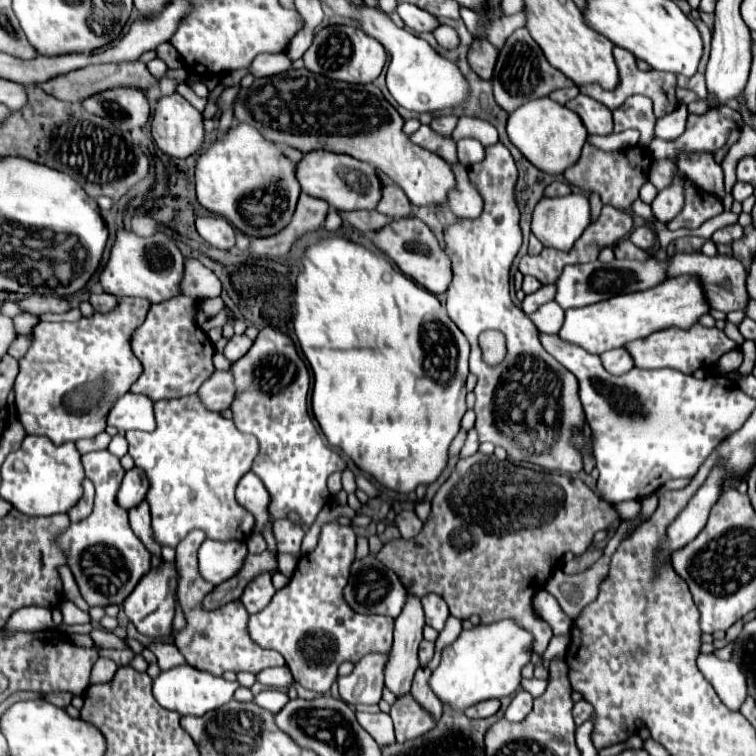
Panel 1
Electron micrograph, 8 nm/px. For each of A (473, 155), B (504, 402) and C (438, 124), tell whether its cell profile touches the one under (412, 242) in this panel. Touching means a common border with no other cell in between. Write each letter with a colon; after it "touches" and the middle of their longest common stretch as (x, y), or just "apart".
A: apart
B: touches (451, 268)
C: apart

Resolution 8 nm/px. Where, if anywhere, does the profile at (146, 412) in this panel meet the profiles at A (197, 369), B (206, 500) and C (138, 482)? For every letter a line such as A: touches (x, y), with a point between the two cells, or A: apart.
A: touches (143, 395)
B: touches (145, 430)
C: apart

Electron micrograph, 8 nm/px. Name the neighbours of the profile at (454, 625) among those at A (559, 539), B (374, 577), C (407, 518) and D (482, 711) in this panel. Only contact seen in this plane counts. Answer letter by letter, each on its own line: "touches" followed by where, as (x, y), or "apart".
A: touches (456, 618)
B: apart
C: apart
D: apart

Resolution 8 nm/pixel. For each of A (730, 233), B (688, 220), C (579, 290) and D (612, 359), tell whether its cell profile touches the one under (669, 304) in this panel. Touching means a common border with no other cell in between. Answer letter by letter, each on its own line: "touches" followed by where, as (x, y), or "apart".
A: apart
B: apart
C: touches (614, 296)
D: touches (612, 349)

